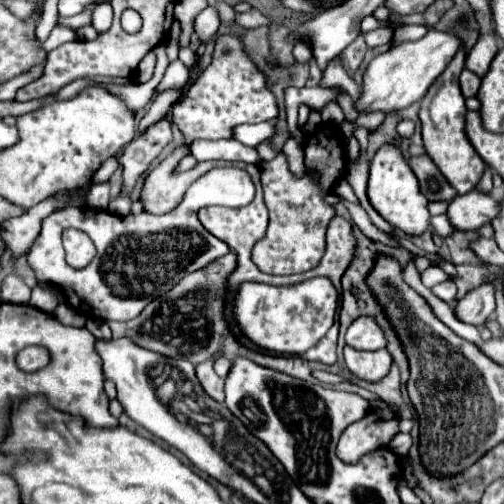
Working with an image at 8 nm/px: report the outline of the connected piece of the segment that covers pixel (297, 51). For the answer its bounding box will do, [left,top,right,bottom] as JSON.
[294,40,312,62]

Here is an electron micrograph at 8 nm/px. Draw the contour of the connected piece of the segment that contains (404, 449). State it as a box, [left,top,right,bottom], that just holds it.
[390,432,412,458]

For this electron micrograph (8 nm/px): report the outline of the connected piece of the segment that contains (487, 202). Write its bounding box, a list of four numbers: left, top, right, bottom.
[446,190,500,230]

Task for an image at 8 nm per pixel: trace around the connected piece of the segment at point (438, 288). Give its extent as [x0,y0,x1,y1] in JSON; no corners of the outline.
[432,280,456,302]

